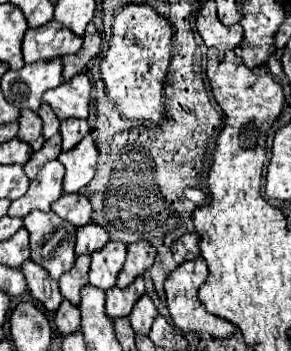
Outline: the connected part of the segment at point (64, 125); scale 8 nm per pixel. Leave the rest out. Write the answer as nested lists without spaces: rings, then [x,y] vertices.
[[[69,118],[69,120],[63,120],[61,122],[61,136],[63,136],[63,144],[61,148],[63,150],[71,150],[79,144],[79,140],[83,136],[89,134],[89,126],[85,120],[79,120],[79,118]]]

